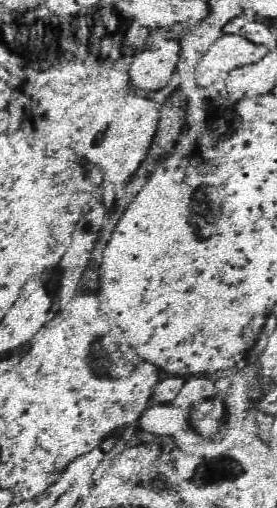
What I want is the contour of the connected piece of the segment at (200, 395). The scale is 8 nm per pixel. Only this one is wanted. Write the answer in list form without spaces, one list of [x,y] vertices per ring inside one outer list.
[[[192,375],[190,379],[186,379],[182,391],[178,393],[178,397],[176,397],[176,401],[172,405],[176,409],[188,409],[190,405],[212,397],[214,393],[216,393],[216,387],[214,387],[214,381],[210,377]]]

